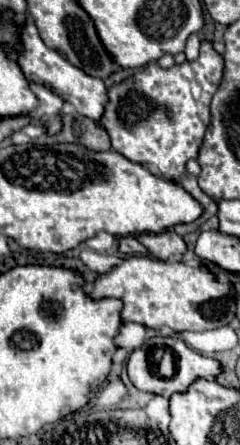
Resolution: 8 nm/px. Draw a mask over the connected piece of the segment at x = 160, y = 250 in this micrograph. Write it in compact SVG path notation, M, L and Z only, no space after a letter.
M166 230L160 234L140 234L136 238L160 260L168 260L170 256L182 256L186 252L186 242L174 230Z

